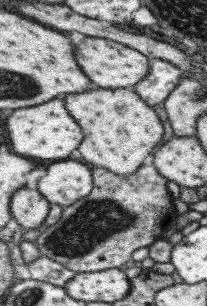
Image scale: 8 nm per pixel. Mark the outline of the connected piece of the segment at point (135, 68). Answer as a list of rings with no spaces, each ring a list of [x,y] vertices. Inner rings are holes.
[[[83,38],[77,46],[73,46],[73,58],[92,85],[99,88],[131,88],[149,71],[149,59],[146,56],[133,48],[101,38]]]

